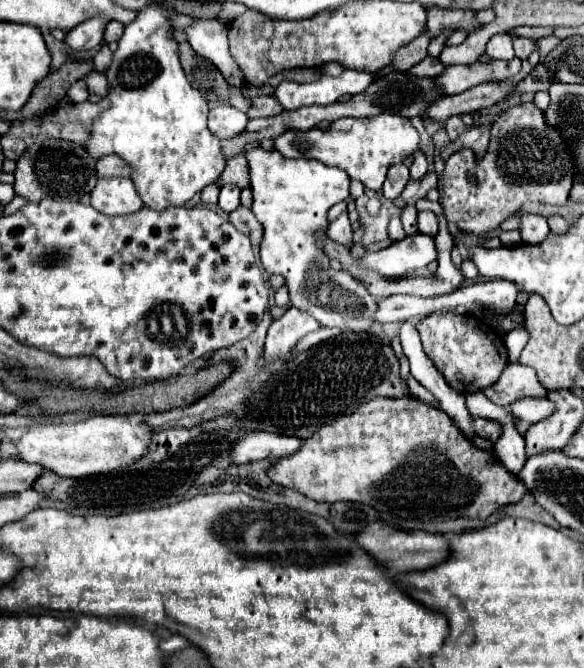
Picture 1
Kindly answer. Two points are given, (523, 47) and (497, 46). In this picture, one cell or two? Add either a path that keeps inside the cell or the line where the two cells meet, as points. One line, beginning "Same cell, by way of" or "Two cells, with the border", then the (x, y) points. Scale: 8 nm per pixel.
Two cells, with the border (507, 32), (508, 35), (511, 35), (513, 41), (515, 57)

